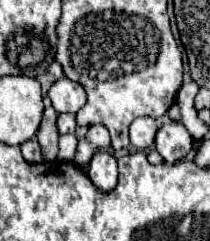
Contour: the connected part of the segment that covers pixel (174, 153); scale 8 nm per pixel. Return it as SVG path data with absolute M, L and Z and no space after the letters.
M178 123L162 125L154 141L156 151L164 157L166 163L182 161L192 151L192 145L194 145L192 135L186 131L184 125L178 125Z

